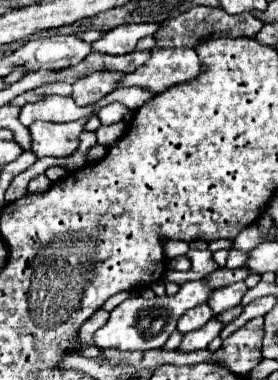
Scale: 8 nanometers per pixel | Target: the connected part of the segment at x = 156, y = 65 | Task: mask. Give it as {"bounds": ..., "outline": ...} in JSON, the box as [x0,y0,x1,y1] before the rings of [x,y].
{"bounds":[119,47,201,93],"outline":[[[179,47],[179,49],[153,49],[151,59],[147,65],[139,67],[135,73],[127,73],[123,77],[123,81],[119,83],[119,87],[141,87],[141,89],[149,89],[151,93],[163,93],[167,87],[195,79],[201,73],[201,61],[195,53],[195,49],[187,49],[187,47]]]}

